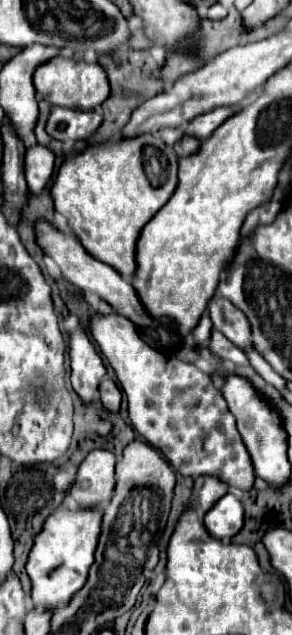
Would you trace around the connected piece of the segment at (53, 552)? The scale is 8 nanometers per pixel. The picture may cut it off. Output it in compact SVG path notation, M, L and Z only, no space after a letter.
M61 504L47 518L43 530L35 538L35 544L27 562L27 574L33 584L31 600L37 610L49 610L49 608L55 608L57 604L65 604L71 600L71 596L77 590L81 590L89 574L89 566L93 564L93 554L97 548L99 534L101 534L99 508L71 510Z

